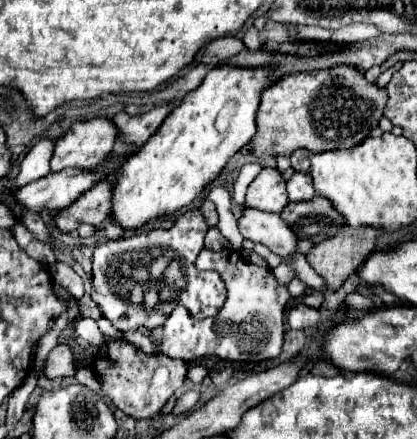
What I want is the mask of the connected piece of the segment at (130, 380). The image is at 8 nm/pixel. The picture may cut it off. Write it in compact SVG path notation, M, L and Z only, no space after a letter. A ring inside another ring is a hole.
M111 342L103 346L95 360L95 372L101 382L101 390L109 396L119 410L137 420L153 418L165 406L165 402L183 386L187 366L179 358L169 358L163 352L145 354L129 342Z

